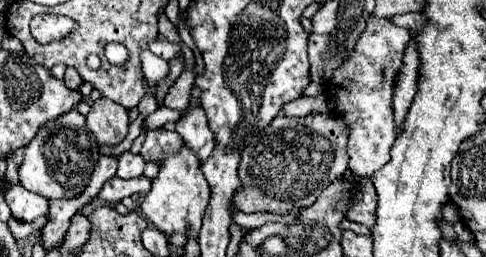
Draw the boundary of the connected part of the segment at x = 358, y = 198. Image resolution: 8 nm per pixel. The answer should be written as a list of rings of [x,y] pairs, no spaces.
[[[370,178],[362,180],[362,188],[354,194],[354,202],[350,204],[346,218],[358,224],[364,224],[368,228],[374,228],[376,224],[376,192]]]

